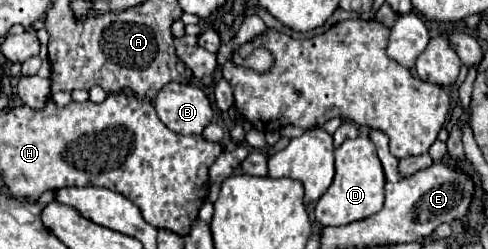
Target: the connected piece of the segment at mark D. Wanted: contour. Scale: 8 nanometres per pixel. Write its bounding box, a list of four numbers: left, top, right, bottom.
[315,137,385,225]

